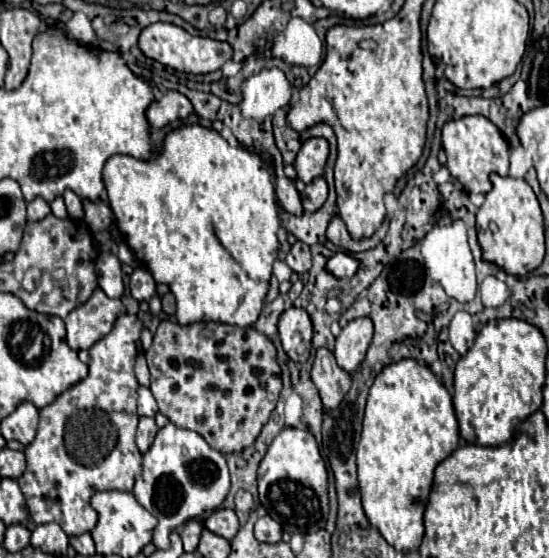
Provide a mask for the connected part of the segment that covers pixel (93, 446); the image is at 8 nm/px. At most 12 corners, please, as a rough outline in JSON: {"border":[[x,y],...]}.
{"border":[[124,313],[80,351],[90,373],[40,409],[16,479],[36,525],[90,533],[96,491],[142,455]]}

